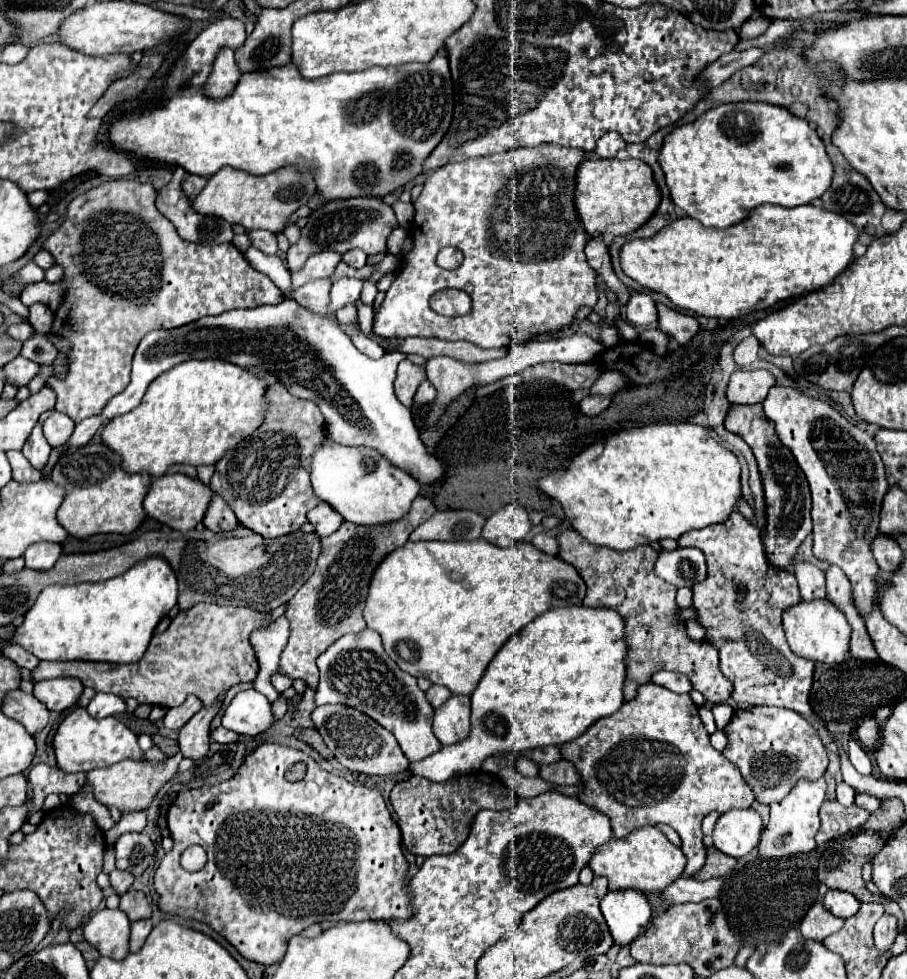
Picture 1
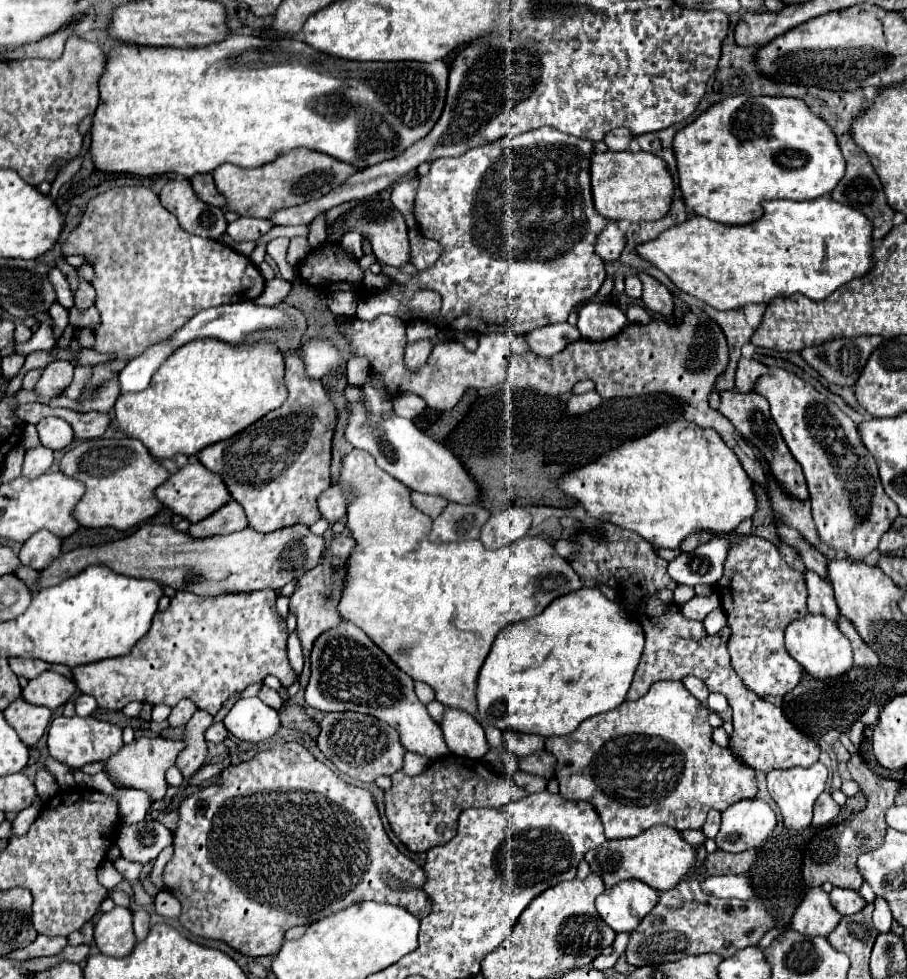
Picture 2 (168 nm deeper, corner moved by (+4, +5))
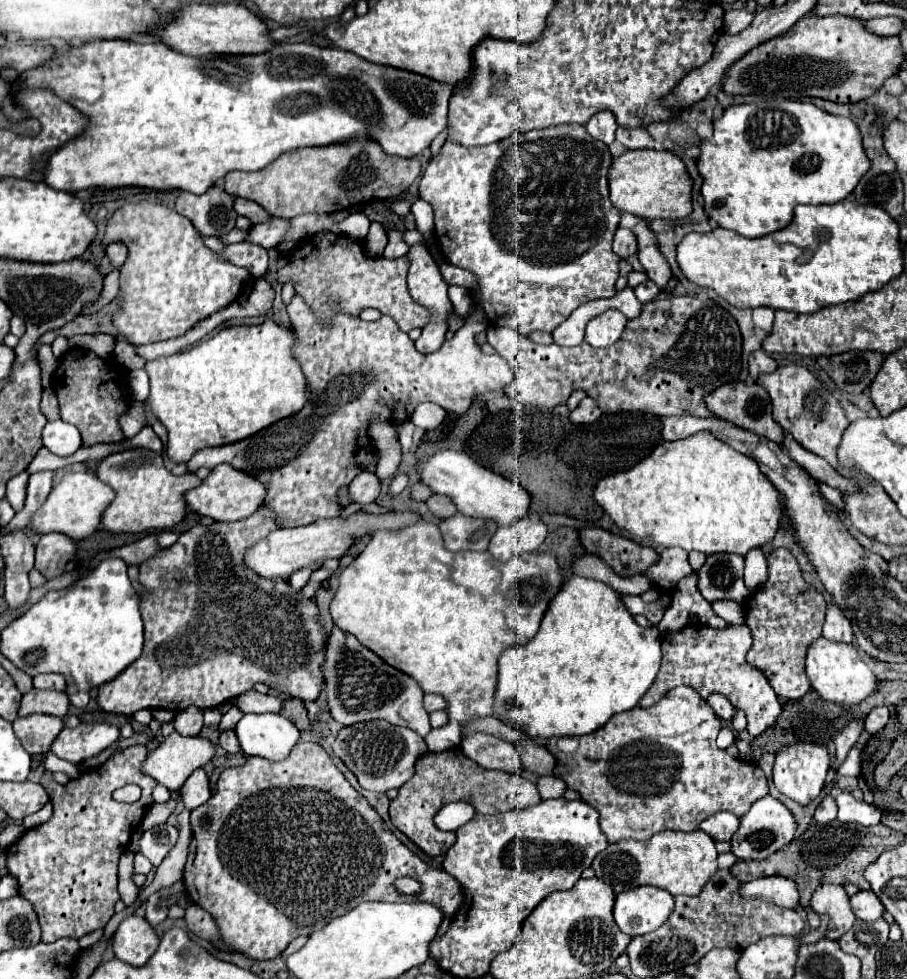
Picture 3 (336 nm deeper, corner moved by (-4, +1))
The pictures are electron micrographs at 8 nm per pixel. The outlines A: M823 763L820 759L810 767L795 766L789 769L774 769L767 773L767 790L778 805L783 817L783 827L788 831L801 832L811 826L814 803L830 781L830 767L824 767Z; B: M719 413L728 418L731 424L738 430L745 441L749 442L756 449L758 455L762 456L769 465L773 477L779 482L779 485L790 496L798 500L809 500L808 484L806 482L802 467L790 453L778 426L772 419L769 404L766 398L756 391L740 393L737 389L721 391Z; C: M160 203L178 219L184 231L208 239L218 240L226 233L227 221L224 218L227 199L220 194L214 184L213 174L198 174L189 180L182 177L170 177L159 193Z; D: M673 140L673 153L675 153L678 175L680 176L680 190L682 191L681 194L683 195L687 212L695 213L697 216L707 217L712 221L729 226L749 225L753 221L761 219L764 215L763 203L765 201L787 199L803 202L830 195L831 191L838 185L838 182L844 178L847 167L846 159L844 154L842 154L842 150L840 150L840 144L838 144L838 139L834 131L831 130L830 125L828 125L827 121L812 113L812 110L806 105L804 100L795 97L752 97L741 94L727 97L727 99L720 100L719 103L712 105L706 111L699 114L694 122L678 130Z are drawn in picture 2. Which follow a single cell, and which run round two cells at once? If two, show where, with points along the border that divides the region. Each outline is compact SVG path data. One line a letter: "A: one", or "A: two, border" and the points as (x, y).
A: one
B: one
C: two, border (189, 179), (193, 191), (202, 200), (208, 204), (220, 206), (223, 209)
D: one

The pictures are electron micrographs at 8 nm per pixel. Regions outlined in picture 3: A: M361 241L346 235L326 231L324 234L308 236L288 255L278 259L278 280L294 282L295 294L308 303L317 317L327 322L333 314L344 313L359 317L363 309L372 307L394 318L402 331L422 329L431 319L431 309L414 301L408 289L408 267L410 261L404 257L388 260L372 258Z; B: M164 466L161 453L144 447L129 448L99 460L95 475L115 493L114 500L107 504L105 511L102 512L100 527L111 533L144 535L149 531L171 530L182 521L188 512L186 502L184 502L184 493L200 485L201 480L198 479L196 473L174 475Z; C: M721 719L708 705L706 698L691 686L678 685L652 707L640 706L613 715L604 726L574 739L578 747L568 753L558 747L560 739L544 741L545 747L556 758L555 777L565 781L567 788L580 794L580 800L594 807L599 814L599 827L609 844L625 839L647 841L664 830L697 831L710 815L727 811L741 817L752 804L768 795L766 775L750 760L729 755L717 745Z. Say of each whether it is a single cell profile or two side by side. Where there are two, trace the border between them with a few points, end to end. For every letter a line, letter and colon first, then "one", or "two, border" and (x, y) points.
A: one
B: one
C: one

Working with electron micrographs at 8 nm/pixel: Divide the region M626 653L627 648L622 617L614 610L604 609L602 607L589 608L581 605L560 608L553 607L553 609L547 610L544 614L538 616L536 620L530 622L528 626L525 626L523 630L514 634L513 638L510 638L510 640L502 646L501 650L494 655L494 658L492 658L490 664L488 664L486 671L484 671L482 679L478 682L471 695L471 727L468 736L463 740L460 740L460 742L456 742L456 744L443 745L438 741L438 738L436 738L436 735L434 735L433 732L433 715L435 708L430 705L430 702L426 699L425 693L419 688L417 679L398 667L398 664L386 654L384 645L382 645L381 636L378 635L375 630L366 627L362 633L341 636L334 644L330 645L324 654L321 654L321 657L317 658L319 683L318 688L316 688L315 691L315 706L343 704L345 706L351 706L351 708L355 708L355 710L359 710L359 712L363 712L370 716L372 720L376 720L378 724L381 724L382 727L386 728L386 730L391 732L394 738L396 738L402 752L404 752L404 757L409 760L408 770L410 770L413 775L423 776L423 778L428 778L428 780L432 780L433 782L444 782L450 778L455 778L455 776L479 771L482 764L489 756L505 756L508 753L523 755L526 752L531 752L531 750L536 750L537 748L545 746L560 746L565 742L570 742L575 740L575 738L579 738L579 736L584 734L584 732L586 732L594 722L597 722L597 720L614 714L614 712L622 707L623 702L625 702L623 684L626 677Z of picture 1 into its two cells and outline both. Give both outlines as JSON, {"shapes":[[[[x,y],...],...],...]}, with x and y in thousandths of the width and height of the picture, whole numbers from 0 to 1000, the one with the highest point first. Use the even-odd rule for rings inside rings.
{"shapes":[[[[641,618],[617,621],[610,620],[610,622],[603,623],[600,627],[593,629],[591,633],[584,635],[582,639],[579,639],[577,644],[567,648],[566,652],[562,652],[562,654],[553,660],[552,664],[545,669],[545,672],[542,672],[540,678],[538,678],[536,685],[534,685],[534,689],[531,689],[531,694],[527,697],[519,710],[519,743],[516,752],[510,756],[507,756],[507,758],[503,758],[503,760],[487,761],[483,768],[479,768],[479,770],[466,776],[451,778],[450,787],[452,787],[455,792],[466,793],[466,795],[472,795],[472,797],[476,797],[477,799],[490,799],[496,795],[502,795],[502,793],[528,788],[531,780],[539,772],[557,772],[560,769],[577,771],[580,768],[585,768],[585,766],[591,766],[592,764],[607,761],[617,762],[623,758],[628,758],[634,756],[634,754],[638,754],[638,752],[644,750],[655,737],[658,737],[658,735],[662,735],[663,733],[674,731],[684,724],[687,717],[689,717],[687,699],[690,692],[690,667],[691,662],[686,630],[677,623],[666,622],[664,620],[649,621]]],[[[404,640],[399,647],[376,650],[368,658],[364,659],[357,668],[354,668],[354,671],[350,672],[350,680],[352,683],[352,698],[347,706],[347,721],[378,719],[408,731],[410,735],[415,735],[417,740],[420,740],[421,743],[433,750],[443,768],[445,768],[445,773],[451,778],[466,776],[479,770],[479,768],[483,768],[487,763],[488,760],[483,757],[477,748],[480,723],[474,720],[469,708],[462,703],[460,694],[445,686],[426,668],[420,650],[413,644]]]]}

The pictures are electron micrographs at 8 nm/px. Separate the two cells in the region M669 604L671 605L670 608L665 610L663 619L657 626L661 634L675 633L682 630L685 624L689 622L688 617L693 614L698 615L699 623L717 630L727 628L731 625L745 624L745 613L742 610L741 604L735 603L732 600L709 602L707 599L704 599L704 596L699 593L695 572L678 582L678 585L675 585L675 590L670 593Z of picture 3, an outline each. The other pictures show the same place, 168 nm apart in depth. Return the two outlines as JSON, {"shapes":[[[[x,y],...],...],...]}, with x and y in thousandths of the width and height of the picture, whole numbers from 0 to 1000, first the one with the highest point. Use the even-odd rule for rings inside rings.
{"shapes":[[[[766,584],[744,598],[744,603],[739,606],[738,617],[739,621],[733,623],[731,632],[724,639],[729,648],[752,644],[760,635],[759,630],[764,627],[770,628],[771,636],[779,640],[791,644],[804,640],[799,632],[787,626],[784,615],[771,606]]],[[[789,613],[784,615],[784,619],[787,626],[799,632],[804,639],[821,637],[821,626],[817,617],[807,613]]]]}

